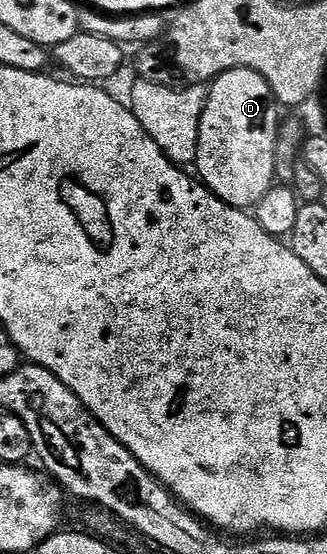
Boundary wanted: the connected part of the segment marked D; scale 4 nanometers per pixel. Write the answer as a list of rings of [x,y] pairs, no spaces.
[[[235,67],[212,80],[207,91],[208,100],[204,103],[204,112],[198,115],[200,128],[196,142],[195,174],[199,182],[217,195],[227,207],[255,208],[256,203],[262,201],[262,197],[266,197],[266,193],[277,182],[276,138],[280,132],[282,111],[276,102],[272,86],[258,73],[254,73],[254,69]]]

